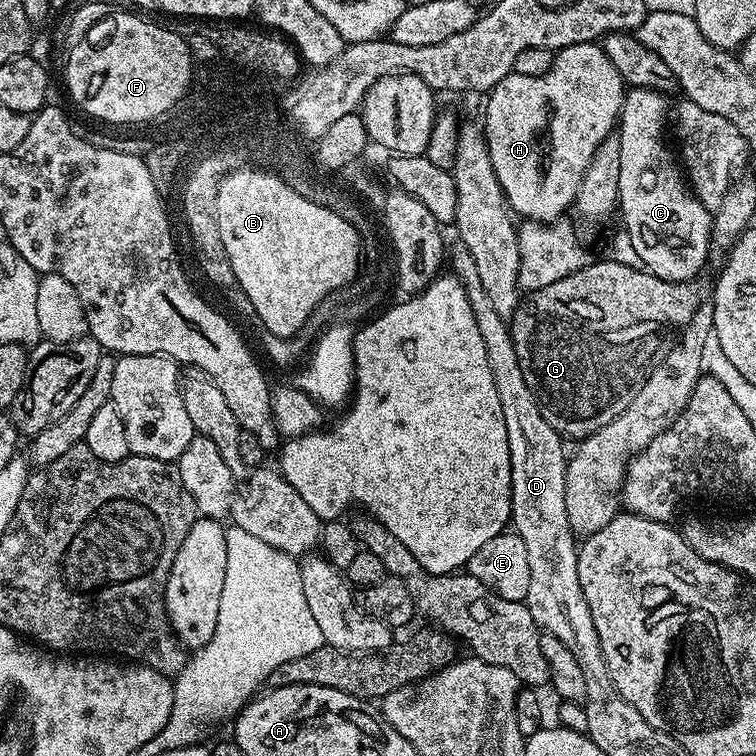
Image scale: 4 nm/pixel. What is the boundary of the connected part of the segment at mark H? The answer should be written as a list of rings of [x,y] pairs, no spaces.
[[[599,43],[575,44],[561,48],[559,52],[552,56],[552,65],[546,70],[546,74],[537,76],[517,76],[515,74],[502,78],[491,92],[487,93],[488,109],[484,112],[482,127],[484,138],[488,142],[490,150],[490,162],[494,166],[494,174],[504,191],[504,198],[508,201],[508,207],[517,217],[524,220],[539,220],[541,222],[551,222],[559,220],[565,215],[564,212],[573,207],[576,195],[578,194],[579,184],[582,182],[583,175],[586,174],[587,167],[590,166],[591,159],[594,158],[598,146],[608,135],[614,132],[620,119],[620,107],[624,105],[624,93],[626,85],[624,79],[614,70],[610,58],[606,58],[603,47]]]

